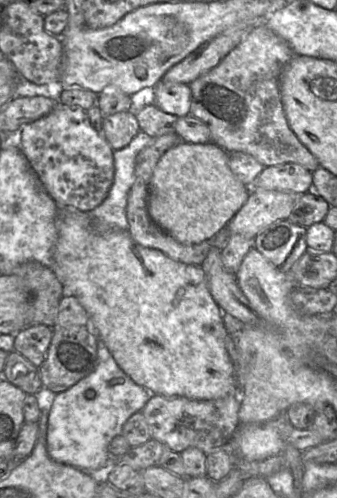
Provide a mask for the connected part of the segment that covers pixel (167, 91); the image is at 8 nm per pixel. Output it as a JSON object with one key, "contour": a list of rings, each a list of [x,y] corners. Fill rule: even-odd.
{"contour":[[[159,82],[154,87],[154,103],[165,113],[178,118],[191,113],[191,89],[188,84]]]}

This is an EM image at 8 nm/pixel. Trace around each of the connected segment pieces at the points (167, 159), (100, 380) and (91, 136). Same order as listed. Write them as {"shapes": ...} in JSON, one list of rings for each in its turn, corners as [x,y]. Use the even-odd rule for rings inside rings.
{"shapes":[[[[183,141],[167,150],[157,163],[149,183],[147,206],[151,219],[182,244],[212,242],[250,195],[246,185],[231,171],[228,158],[229,153],[214,143]]],[[[98,339],[94,370],[67,390],[57,393],[53,400],[46,437],[49,457],[104,479],[104,472],[110,467],[110,442],[121,434],[125,422],[141,411],[150,398],[150,391],[128,377]]],[[[58,101],[49,114],[20,128],[17,144],[59,209],[76,209],[88,213],[107,197],[114,179],[114,150],[106,138],[99,136],[92,127],[86,111],[81,107]]]]}

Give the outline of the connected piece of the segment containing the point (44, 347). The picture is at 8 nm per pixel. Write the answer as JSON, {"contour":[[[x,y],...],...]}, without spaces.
{"contour":[[[46,325],[28,326],[14,335],[14,351],[40,367],[45,360],[52,338],[52,328]]]}

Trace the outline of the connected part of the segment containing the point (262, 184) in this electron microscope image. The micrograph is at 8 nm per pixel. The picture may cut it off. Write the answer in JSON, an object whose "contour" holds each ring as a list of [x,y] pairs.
{"contour":[[[296,163],[265,167],[254,181],[255,188],[302,195],[313,190],[313,174]]]}

